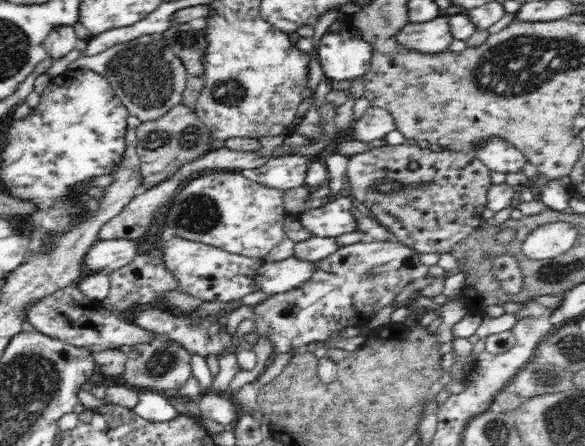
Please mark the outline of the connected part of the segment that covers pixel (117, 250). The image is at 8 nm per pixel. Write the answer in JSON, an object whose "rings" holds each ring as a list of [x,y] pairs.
{"rings":[[[131,239],[98,240],[83,256],[83,275],[103,274],[110,276],[113,271],[125,267],[136,256],[136,242],[137,240]]]}

